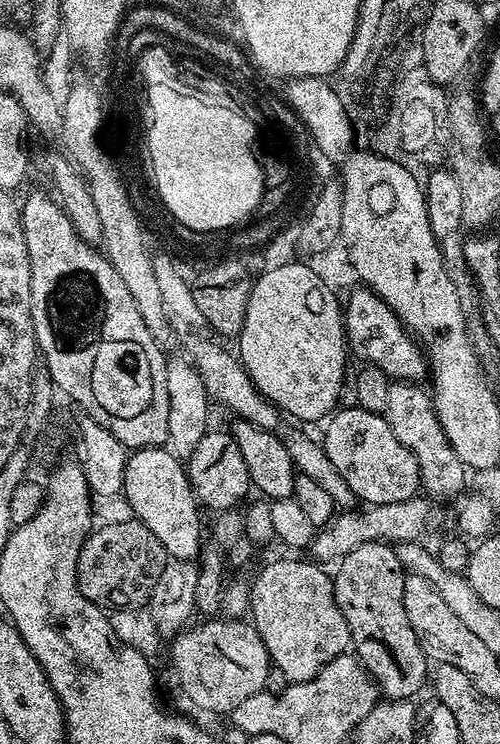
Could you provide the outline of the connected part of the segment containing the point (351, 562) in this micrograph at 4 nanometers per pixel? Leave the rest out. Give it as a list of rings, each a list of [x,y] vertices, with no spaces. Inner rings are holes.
[[[371,540],[358,546],[358,550],[350,550],[335,568],[334,598],[348,623],[356,659],[372,675],[377,689],[387,699],[412,700],[429,679],[430,661],[414,634],[414,626],[410,626],[410,618],[406,618],[402,602],[406,573],[395,547],[388,542]]]

